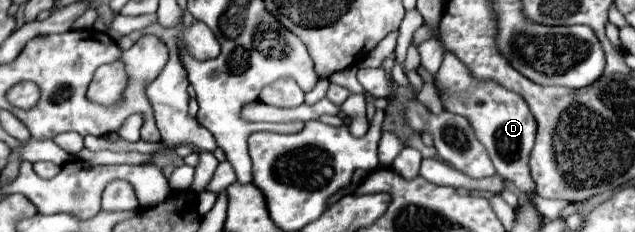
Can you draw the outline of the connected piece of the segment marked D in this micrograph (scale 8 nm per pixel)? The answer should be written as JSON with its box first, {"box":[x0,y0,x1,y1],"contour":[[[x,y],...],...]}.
{"box":[434,52,536,194],"contour":[[[450,52],[444,54],[444,62],[442,62],[438,74],[434,76],[434,86],[438,90],[444,110],[448,110],[452,114],[460,114],[470,122],[476,138],[484,144],[496,172],[504,180],[514,182],[514,186],[520,192],[534,194],[536,186],[528,172],[528,156],[530,156],[530,150],[532,150],[534,138],[536,138],[536,120],[534,120],[526,100],[520,94],[506,90],[498,82],[478,80]]]}

